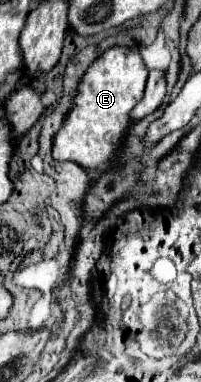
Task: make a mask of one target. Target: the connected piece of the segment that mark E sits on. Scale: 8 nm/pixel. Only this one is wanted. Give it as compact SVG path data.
M112 47L104 51L84 73L74 105L64 117L64 125L58 129L52 143L52 157L56 161L74 161L84 169L106 171L112 165L116 147L130 127L128 113L136 105L146 87L148 71L144 67L138 49Z

